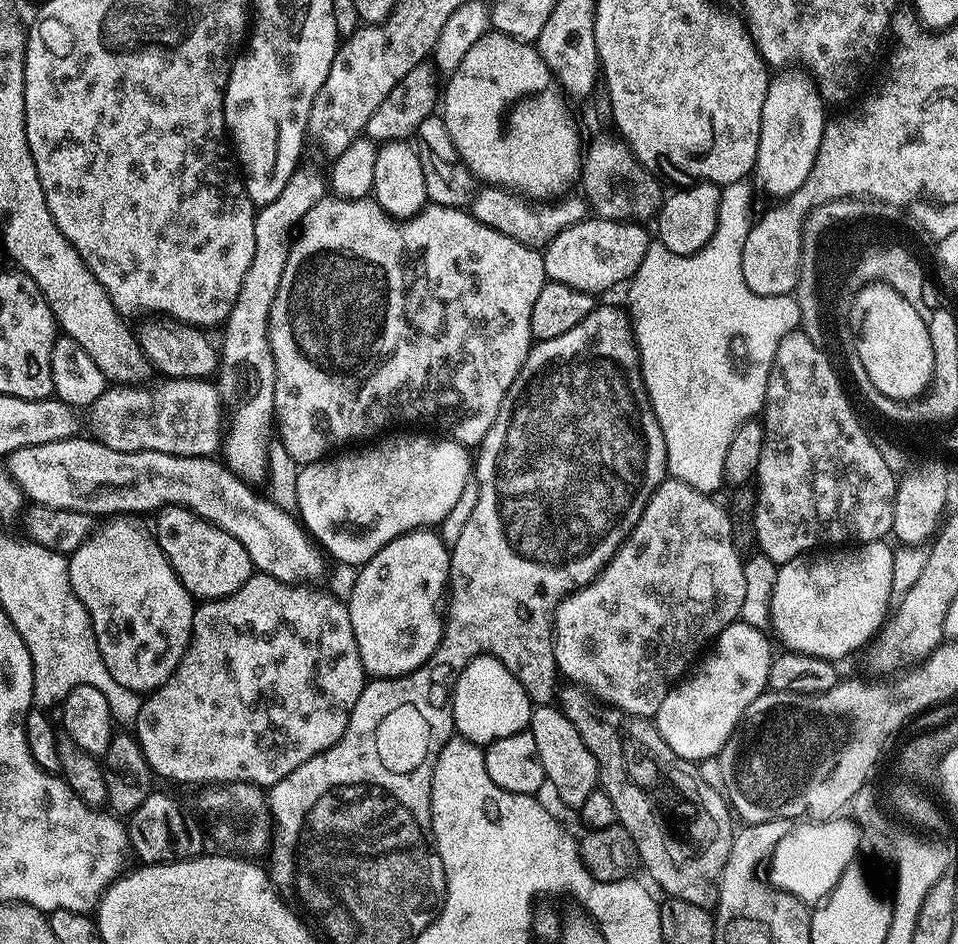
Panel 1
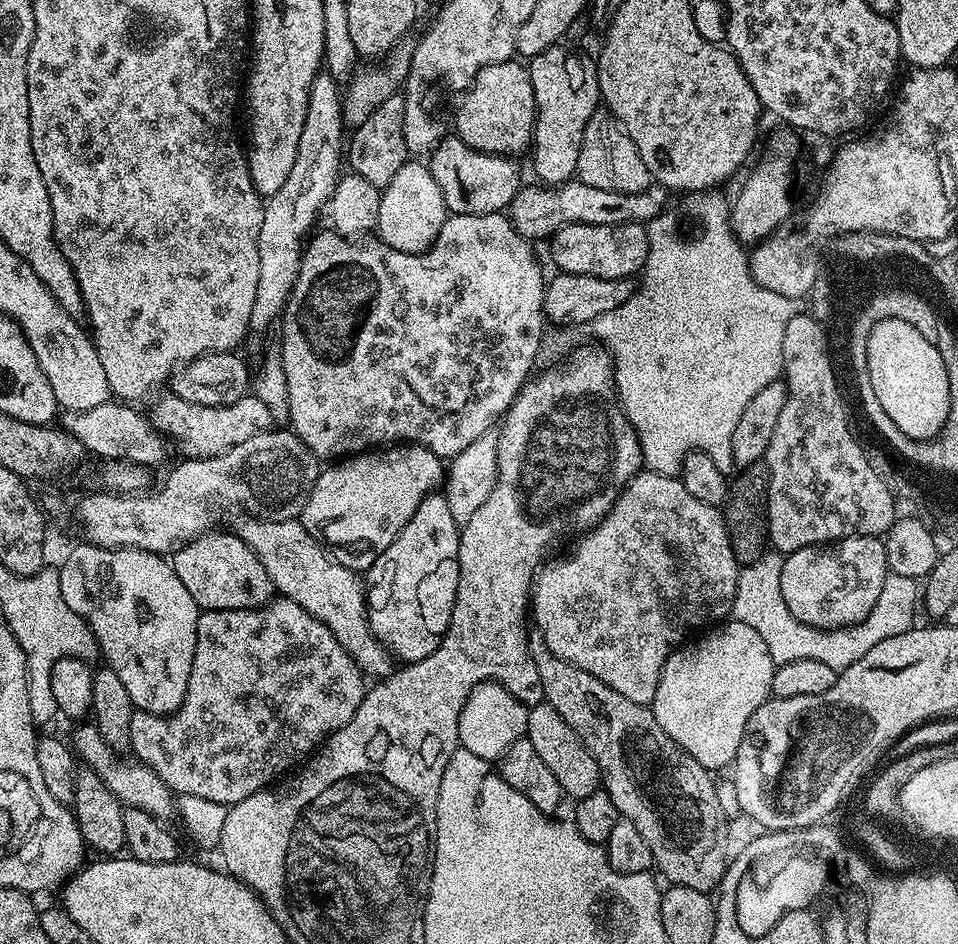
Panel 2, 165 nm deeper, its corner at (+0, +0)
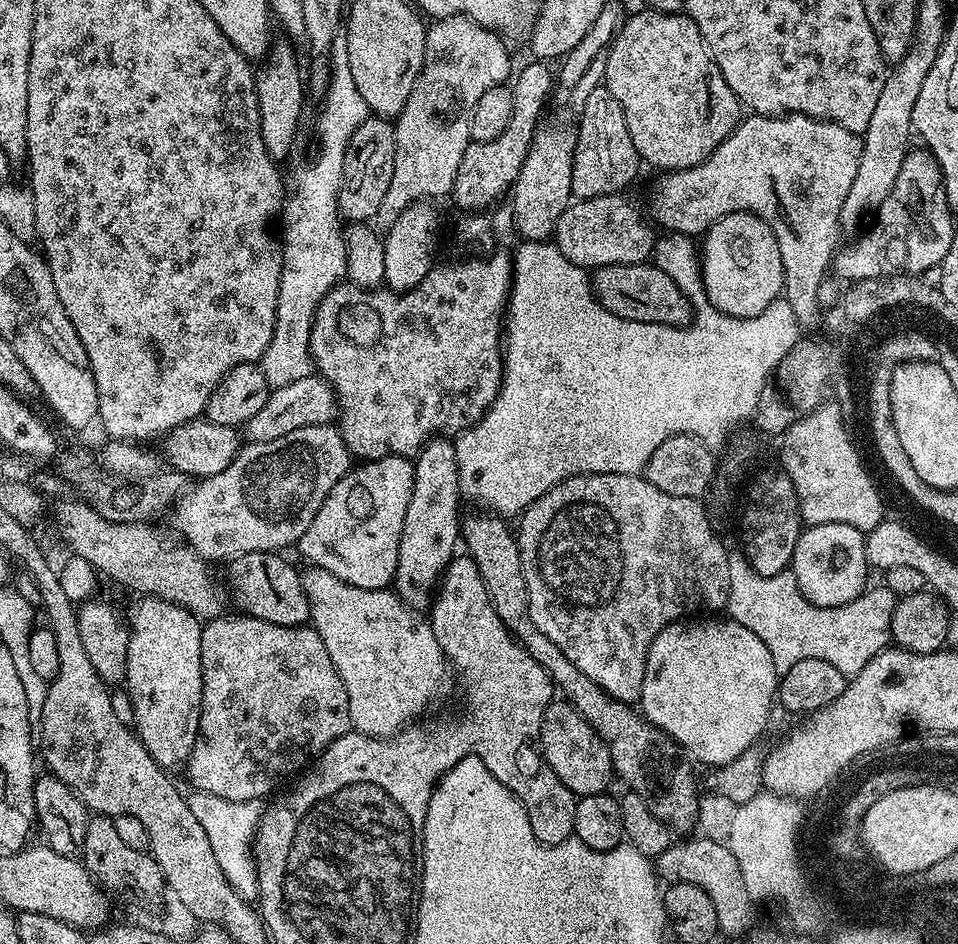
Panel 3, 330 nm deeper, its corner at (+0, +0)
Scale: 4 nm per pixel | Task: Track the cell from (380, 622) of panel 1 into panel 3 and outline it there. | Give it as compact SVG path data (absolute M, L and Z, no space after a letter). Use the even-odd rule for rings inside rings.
M433 438L420 449L414 460L414 490L410 494L410 506L406 510L406 522L402 530L402 538L398 546L398 566L394 591L409 608L424 610L429 607L434 596L434 589L443 577L448 563L457 555L458 541L462 536L462 497L458 482L458 462L456 446L451 439Z

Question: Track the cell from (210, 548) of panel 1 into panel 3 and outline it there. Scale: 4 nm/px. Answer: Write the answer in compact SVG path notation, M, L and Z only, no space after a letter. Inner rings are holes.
M255 552L254 554L246 554L238 556L235 560L227 565L228 568L228 584L230 596L236 599L236 604L241 613L253 616L259 620L266 622L274 622L278 626L290 626L291 628L299 628L309 623L308 599L306 598L306 590L300 581L301 573L295 572L286 561L283 555L275 552Z

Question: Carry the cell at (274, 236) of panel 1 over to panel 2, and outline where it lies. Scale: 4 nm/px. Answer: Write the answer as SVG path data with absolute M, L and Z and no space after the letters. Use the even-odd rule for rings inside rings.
M321 70L314 78L308 95L306 122L302 122L302 138L298 138L298 156L294 158L294 167L286 177L282 190L267 197L264 205L262 230L258 234L258 294L254 294L254 310L250 310L248 323L253 333L266 331L281 317L298 278L302 241L313 231L312 223L320 207L323 209L329 203L329 196L342 172L340 131L345 131L346 125L342 119L342 96L339 89L336 90L335 79L337 77L328 70Z

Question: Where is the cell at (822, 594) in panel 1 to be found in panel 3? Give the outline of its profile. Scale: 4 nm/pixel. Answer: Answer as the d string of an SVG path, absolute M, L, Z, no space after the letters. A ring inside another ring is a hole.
M814 524L801 531L790 570L802 594L814 606L837 608L850 604L869 587L868 545L865 533L845 524Z

